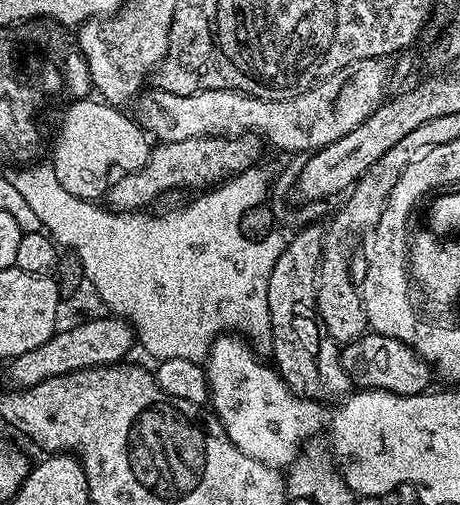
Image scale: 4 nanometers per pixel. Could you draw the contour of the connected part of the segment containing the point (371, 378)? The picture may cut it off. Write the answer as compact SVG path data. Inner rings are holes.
M366 331L354 341L344 342L340 351L343 371L347 371L350 382L358 390L382 389L399 395L415 395L426 392L435 381L433 370L412 347L382 333Z

